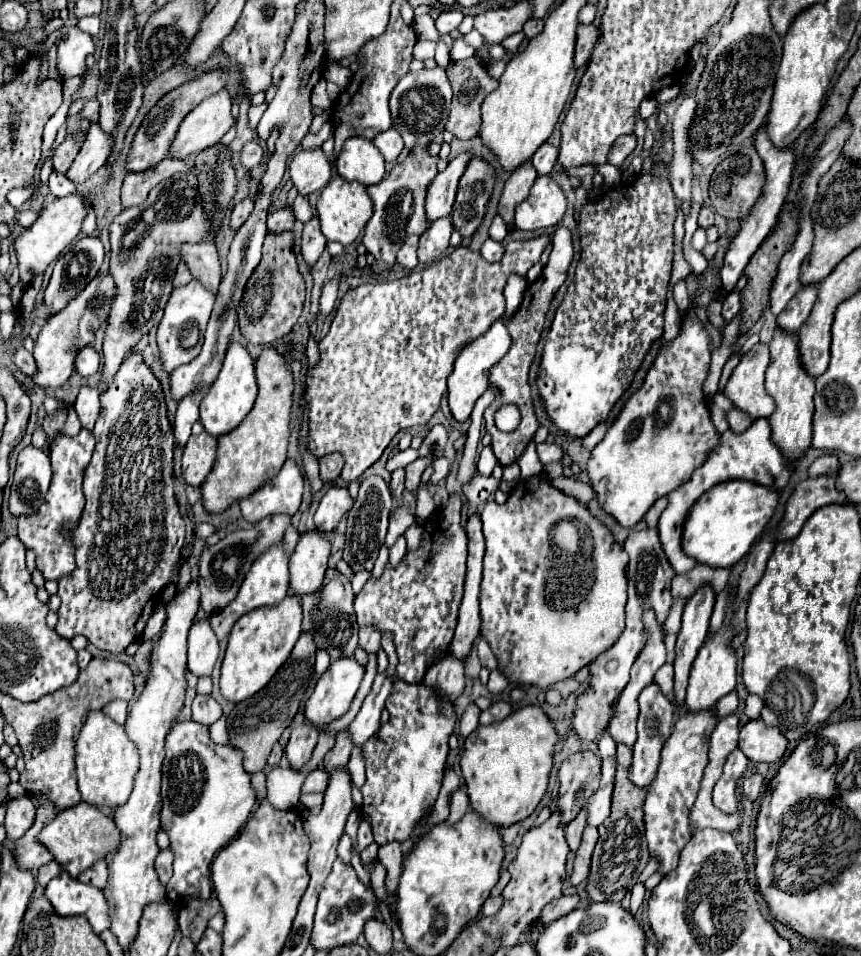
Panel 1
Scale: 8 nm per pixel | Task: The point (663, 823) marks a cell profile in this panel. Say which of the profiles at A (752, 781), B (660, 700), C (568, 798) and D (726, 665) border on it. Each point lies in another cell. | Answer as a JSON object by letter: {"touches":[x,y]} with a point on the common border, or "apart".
{"A":"apart","B":{"touches":[661,752]},"C":"apart","D":{"touches":[698,713]}}

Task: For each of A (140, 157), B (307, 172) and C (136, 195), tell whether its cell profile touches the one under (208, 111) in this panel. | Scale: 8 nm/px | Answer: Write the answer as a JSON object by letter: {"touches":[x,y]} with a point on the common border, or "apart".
{"A":{"touches":[186,115]},"B":"apart","C":{"touches":[175,158]}}

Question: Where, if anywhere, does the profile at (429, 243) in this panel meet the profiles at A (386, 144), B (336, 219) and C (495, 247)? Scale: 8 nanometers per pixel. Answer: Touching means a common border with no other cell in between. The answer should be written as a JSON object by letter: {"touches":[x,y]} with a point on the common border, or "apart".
{"A":"apart","B":"apart","C":"apart"}

